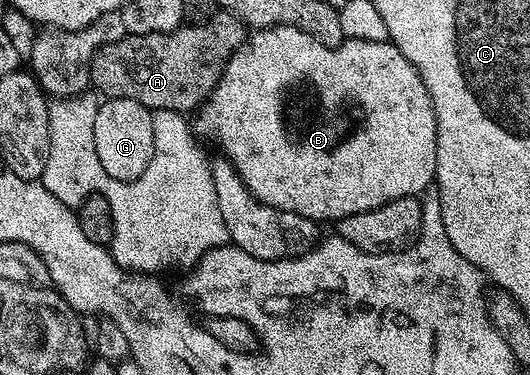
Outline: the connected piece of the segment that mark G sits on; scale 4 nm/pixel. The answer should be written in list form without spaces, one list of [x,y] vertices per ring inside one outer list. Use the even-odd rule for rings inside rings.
[[[104,99],[97,108],[94,135],[101,171],[119,181],[131,182],[143,174],[154,154],[153,112],[134,99]]]

